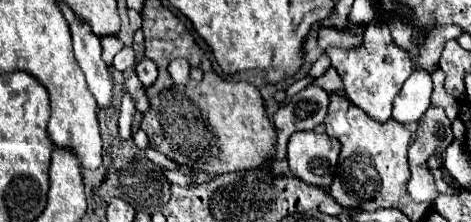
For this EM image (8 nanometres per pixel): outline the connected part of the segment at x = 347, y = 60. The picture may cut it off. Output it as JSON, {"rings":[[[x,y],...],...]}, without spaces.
{"rings":[[[372,21],[366,27],[364,43],[360,47],[352,49],[330,47],[326,49],[326,53],[332,61],[332,67],[338,71],[346,87],[346,97],[352,101],[352,105],[356,105],[358,109],[362,109],[366,115],[380,123],[388,121],[392,113],[392,99],[398,95],[400,87],[404,85],[404,79],[408,79],[408,75],[412,73],[412,61],[408,53],[392,41],[388,25]]]}

